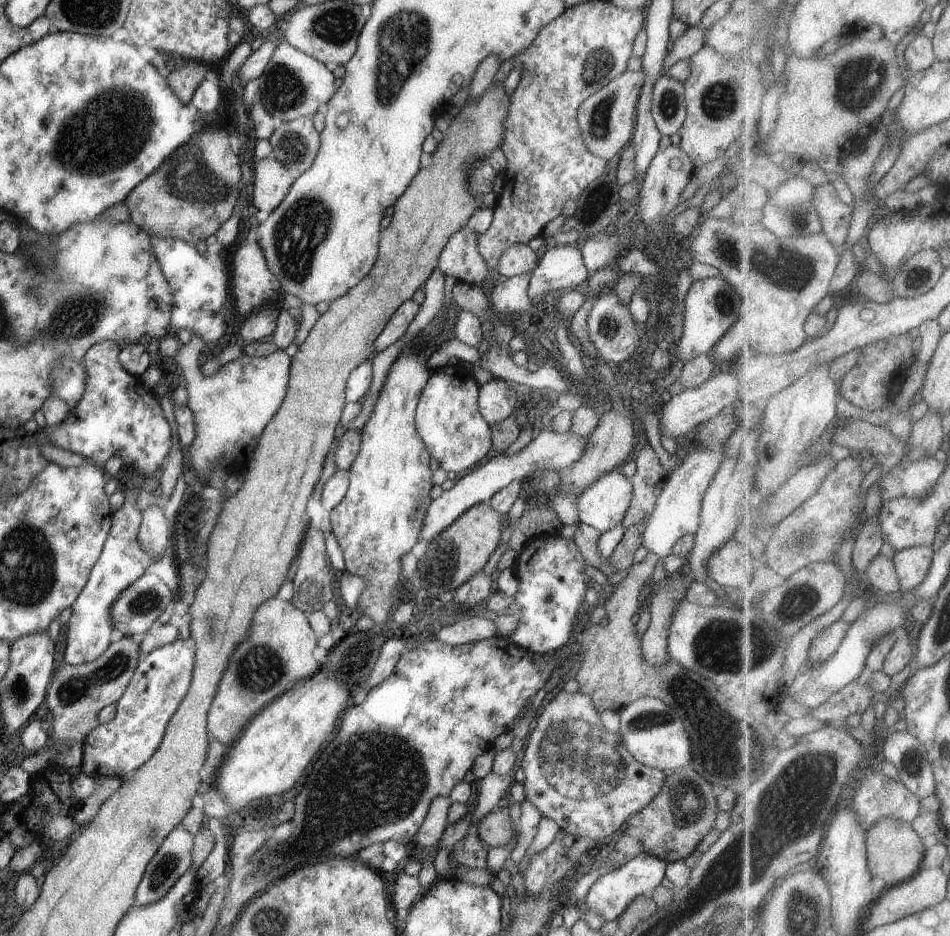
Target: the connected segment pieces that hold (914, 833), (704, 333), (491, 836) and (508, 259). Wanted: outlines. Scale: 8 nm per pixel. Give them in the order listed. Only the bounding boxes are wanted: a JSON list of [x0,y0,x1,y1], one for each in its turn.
[[868,817,926,887],[672,275,742,364],[477,806,514,848],[498,244,538,280]]

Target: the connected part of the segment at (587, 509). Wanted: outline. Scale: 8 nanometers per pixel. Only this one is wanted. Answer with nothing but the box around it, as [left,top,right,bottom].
[576,472,632,533]

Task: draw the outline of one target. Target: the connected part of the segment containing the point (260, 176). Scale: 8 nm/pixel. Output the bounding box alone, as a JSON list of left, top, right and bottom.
[252,156,295,213]

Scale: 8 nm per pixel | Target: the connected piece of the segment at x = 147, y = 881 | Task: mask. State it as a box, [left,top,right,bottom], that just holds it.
[134,823,195,906]

